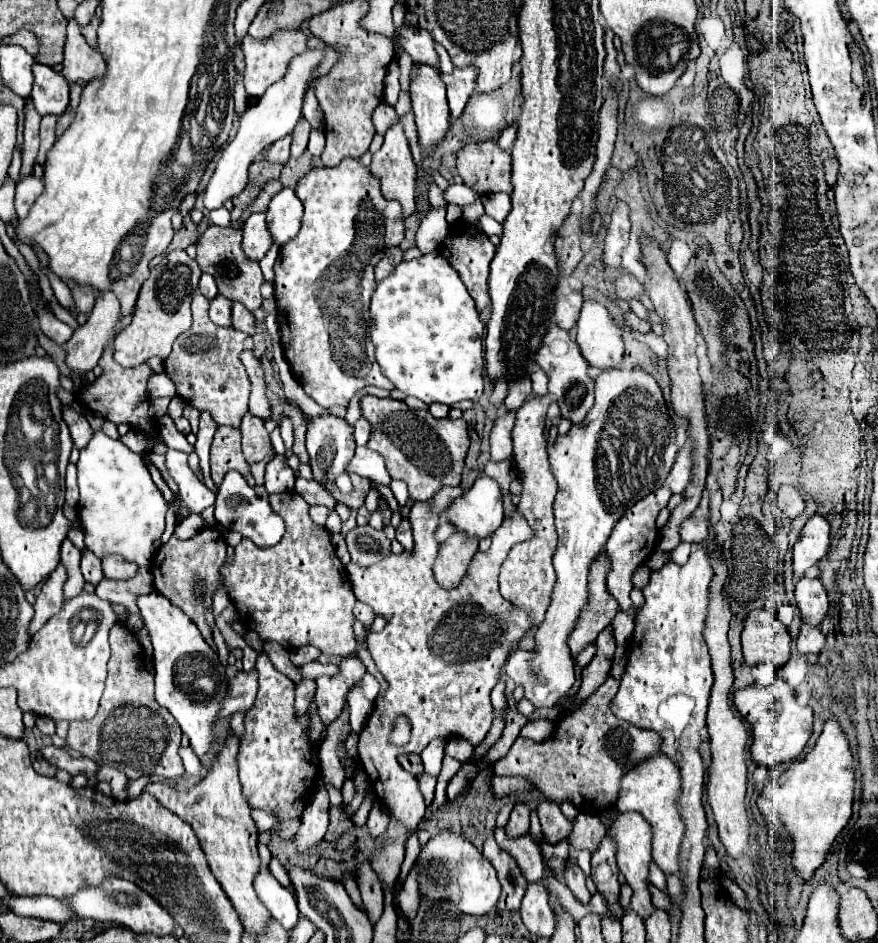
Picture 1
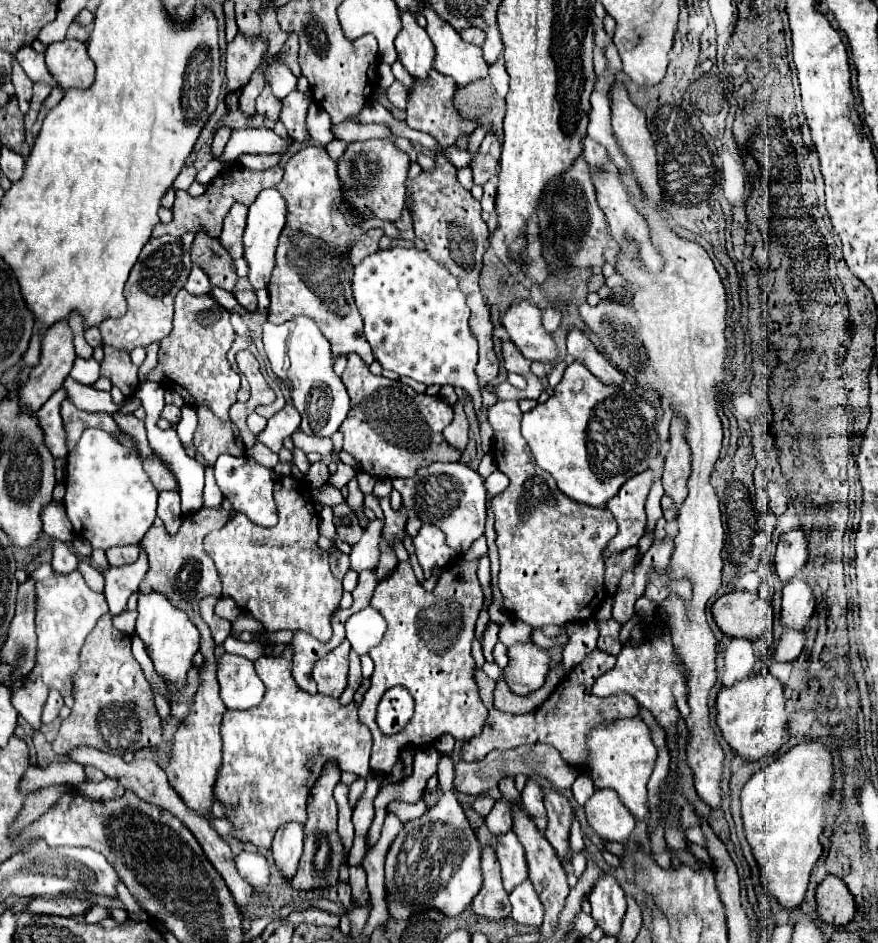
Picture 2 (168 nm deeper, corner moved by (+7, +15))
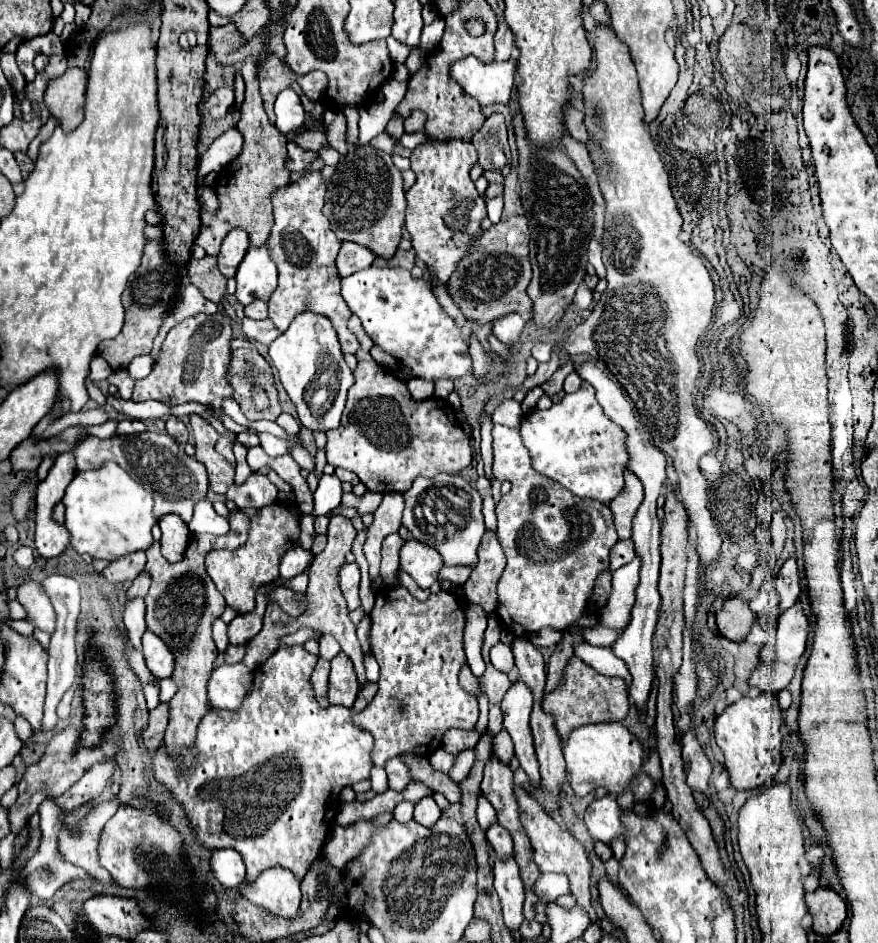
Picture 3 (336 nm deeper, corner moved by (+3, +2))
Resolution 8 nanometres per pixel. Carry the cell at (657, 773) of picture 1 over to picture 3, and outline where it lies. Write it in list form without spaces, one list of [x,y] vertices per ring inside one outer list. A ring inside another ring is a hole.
[[[619,722],[587,724],[579,726],[579,730],[571,730],[571,736],[563,740],[563,754],[569,772],[569,784],[577,796],[587,796],[599,786],[605,786],[609,794],[617,796],[623,788],[629,788],[633,776],[641,772],[645,758],[641,742]]]

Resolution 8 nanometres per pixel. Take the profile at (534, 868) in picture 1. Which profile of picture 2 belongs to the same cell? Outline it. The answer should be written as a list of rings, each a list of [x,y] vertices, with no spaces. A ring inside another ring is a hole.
[[[513,831],[497,837],[497,859],[501,863],[503,887],[507,889],[507,893],[511,893],[519,883],[529,877],[523,845],[519,845],[519,839]]]

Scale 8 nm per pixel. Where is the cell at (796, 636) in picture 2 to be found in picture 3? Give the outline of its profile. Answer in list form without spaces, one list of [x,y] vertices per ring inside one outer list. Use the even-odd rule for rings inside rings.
[[[777,662],[773,666],[765,666],[759,664],[753,674],[749,676],[749,686],[757,688],[759,692],[767,692],[767,694],[779,694],[793,678],[793,670],[795,666]]]

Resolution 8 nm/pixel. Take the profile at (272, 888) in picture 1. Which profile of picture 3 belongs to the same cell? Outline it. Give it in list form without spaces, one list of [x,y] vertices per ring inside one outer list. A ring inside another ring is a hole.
[[[231,848],[213,850],[209,868],[223,888],[235,888],[245,880],[245,864],[237,850]]]

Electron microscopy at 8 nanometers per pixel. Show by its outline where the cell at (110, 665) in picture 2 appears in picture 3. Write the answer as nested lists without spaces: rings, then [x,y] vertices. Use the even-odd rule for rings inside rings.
[[[65,728],[63,732],[55,734],[51,738],[51,742],[45,748],[45,754],[41,756],[39,762],[27,766],[27,772],[23,774],[21,782],[17,784],[19,796],[15,800],[13,806],[9,806],[9,826],[11,832],[17,834],[21,830],[21,826],[25,824],[25,820],[29,818],[29,814],[35,814],[39,808],[39,802],[43,802],[43,798],[55,798],[57,794],[63,794],[67,788],[71,788],[83,774],[85,770],[89,770],[95,762],[111,758],[117,754],[117,746],[113,742],[103,742],[99,748],[77,748],[81,730],[79,728]],[[75,750],[75,754],[73,754]]]

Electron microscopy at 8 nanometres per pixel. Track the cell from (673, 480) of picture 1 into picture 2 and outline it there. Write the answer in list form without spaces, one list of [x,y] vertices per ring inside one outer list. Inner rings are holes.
[[[660,478],[652,485],[645,505],[647,513],[647,523],[645,528],[650,531],[655,530],[657,521],[663,517],[663,511],[660,504],[663,495],[664,489]]]

